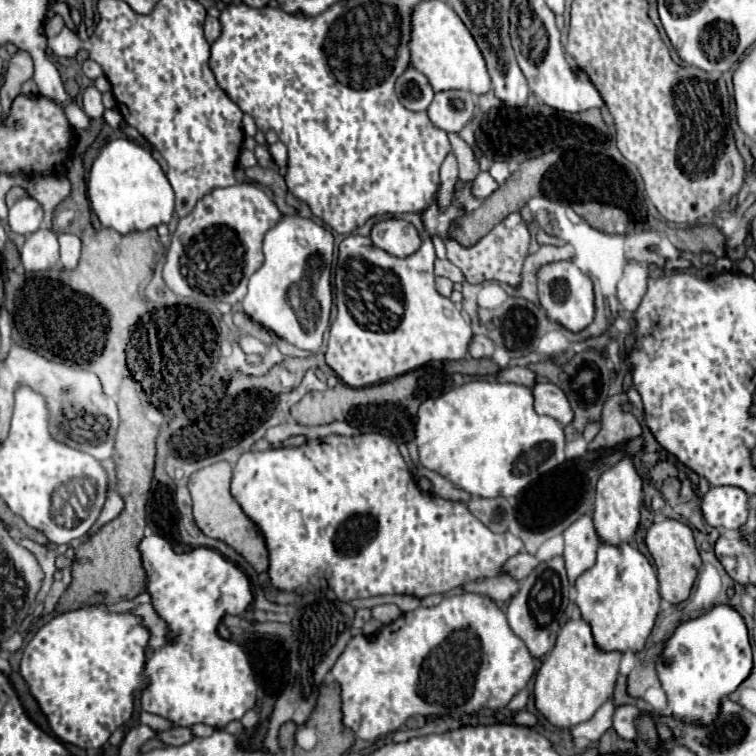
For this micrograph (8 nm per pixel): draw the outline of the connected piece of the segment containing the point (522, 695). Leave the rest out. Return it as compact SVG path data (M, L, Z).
M521 690L511 702L509 702L509 710L511 712L519 712L519 710L523 710L525 708L525 704L527 704L527 700L529 700L529 690Z

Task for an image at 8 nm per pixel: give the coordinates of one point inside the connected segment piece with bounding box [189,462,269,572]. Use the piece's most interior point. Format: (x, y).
(216, 511)

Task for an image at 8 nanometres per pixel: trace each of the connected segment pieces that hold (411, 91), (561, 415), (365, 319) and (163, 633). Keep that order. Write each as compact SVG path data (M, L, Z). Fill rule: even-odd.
M407 68L395 84L395 92L399 102L413 112L425 112L429 108L429 104L433 102L433 88L429 84L429 80L415 68Z
M539 382L533 388L533 392L535 392L535 410L539 414L551 416L557 422L561 422L563 426L573 422L573 418L575 418L573 408L559 386L555 386L551 382Z
M347 236L339 244L337 318L331 324L325 362L347 386L379 384L431 360L467 358L473 340L471 324L449 298L435 290L433 264L435 250L429 238L407 258L391 256L363 236Z
M141 604L137 606L133 612L139 612L139 616L143 616L143 622L151 628L151 650L159 650L169 642L169 626L167 622L157 614L157 610L153 608L153 604Z

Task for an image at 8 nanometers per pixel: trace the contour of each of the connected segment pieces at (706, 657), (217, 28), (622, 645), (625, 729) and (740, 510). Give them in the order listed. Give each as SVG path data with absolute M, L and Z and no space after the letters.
M715 604L703 614L683 620L665 640L655 670L667 692L667 706L657 716L677 718L683 724L711 724L721 712L721 700L733 694L753 672L753 652L743 616L729 604Z
M207 16L207 20L205 20L203 26L205 26L205 38L207 38L207 42L213 44L221 36L221 24L219 24L219 20L213 18L213 16Z
M605 544L597 550L597 562L585 570L575 582L575 604L583 620L591 624L595 644L603 650L639 652L655 626L655 616L661 604L657 592L657 574L651 562L631 544Z
M617 706L613 714L613 728L621 738L635 738L635 726L633 718L639 716L639 710L635 706Z
M735 486L711 488L701 502L707 524L715 528L737 530L747 522L747 494Z

